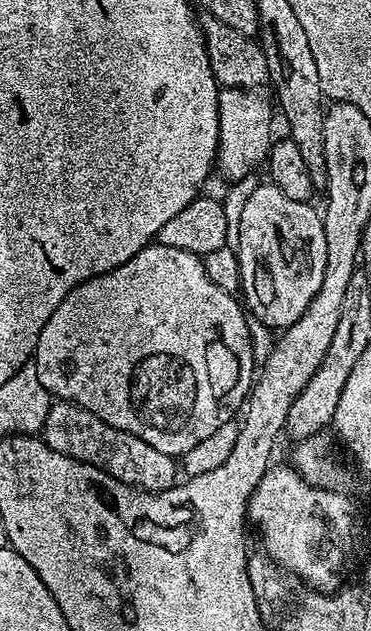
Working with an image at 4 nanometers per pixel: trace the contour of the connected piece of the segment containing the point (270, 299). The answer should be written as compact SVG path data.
M258 184L252 196L245 202L240 219L240 248L237 252L240 264L242 288L240 298L246 301L253 317L271 328L285 328L302 315L304 308L312 304L320 284L324 280L324 268L328 264L328 244L324 240L322 214L313 210L310 202L291 200L273 184Z

